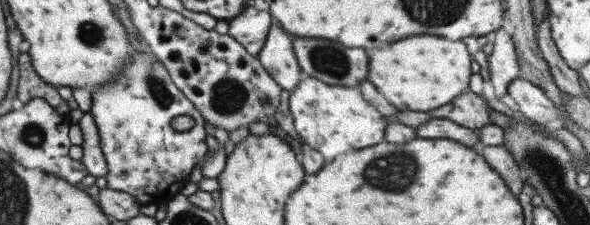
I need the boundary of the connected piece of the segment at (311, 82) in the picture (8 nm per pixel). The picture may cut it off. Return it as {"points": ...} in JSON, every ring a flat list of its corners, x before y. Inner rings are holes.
{"points":[[304,75,296,89,290,91,289,106,295,130,301,140,320,151,326,161,332,161,347,151,364,149,385,141,388,123,384,115,364,99,358,87,330,85]]}

